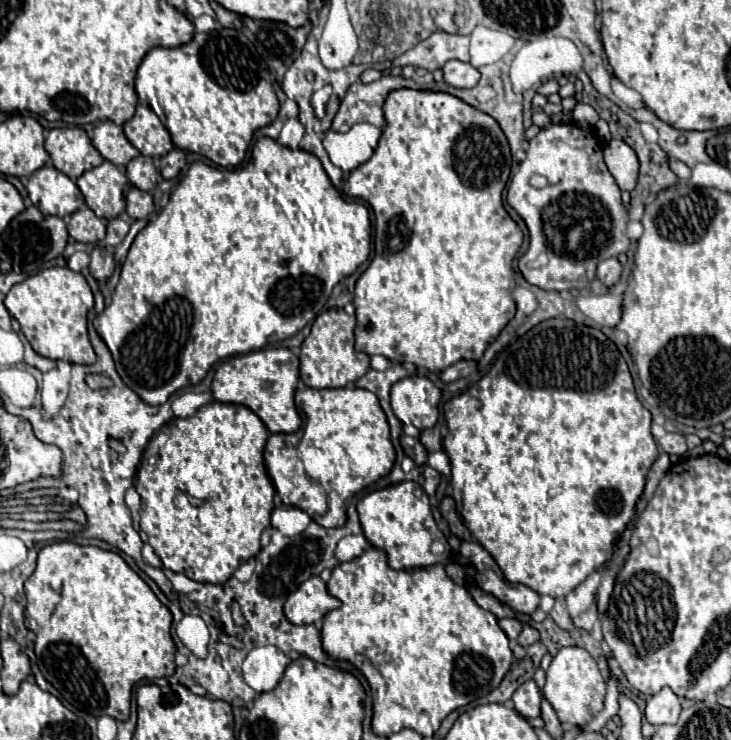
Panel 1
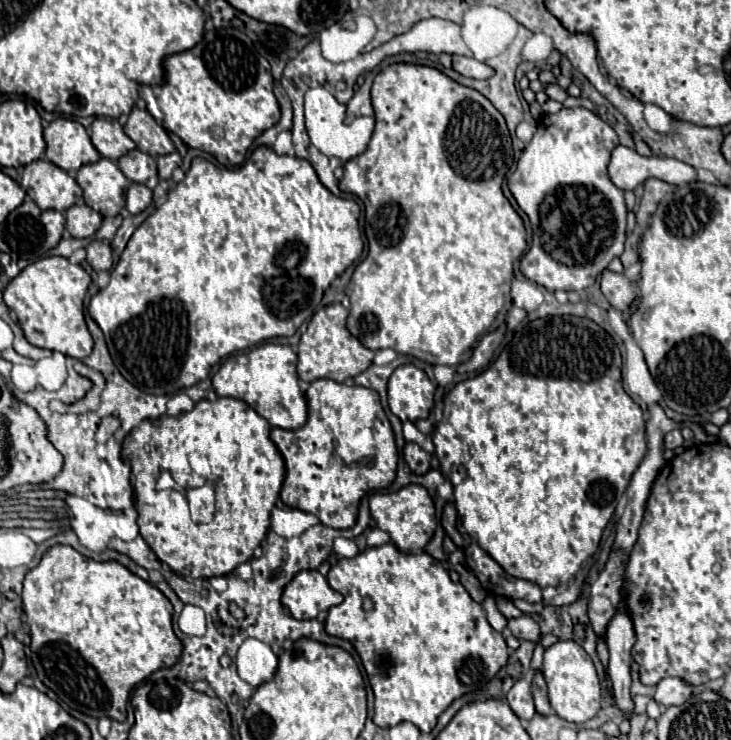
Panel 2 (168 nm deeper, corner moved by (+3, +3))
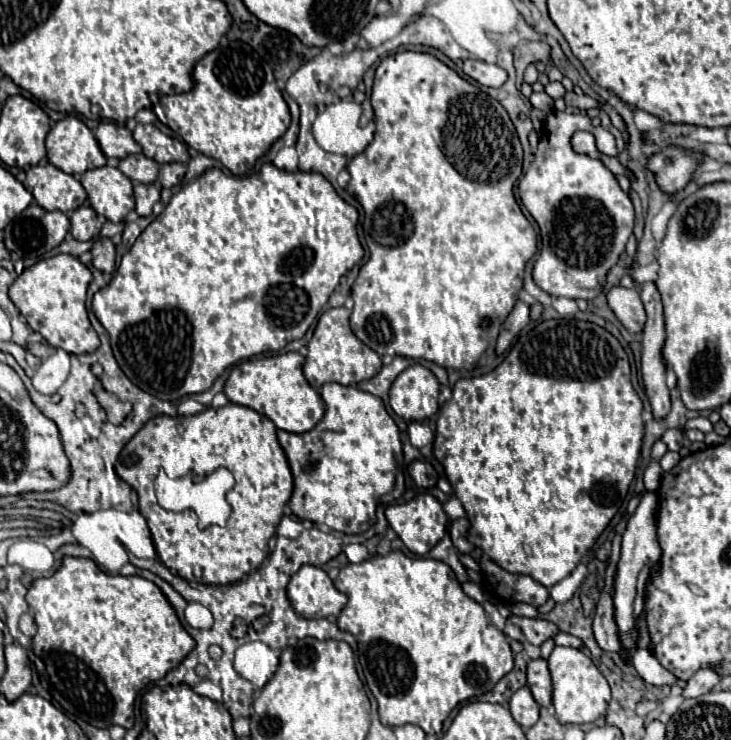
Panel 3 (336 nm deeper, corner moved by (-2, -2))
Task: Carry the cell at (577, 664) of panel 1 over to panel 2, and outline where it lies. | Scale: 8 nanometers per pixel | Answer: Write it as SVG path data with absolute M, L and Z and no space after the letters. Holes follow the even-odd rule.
M564 640L556 642L544 652L544 668L542 668L544 680L548 684L548 698L554 708L554 712L568 720L582 724L598 714L602 708L602 688L600 688L600 678L596 674L592 658L586 654L586 650L574 642L574 640Z

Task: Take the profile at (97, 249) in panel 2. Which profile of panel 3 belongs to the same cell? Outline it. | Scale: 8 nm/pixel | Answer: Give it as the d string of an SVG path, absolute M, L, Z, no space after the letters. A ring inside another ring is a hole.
M99 237L93 247L91 247L91 253L93 253L93 265L103 271L103 273L113 273L115 269L115 245L111 239L107 237Z

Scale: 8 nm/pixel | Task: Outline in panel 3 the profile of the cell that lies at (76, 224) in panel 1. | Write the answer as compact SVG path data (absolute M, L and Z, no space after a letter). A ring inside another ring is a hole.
M87 205L71 211L69 221L71 221L71 235L77 241L91 241L91 239L99 237L99 231L103 225L99 215Z

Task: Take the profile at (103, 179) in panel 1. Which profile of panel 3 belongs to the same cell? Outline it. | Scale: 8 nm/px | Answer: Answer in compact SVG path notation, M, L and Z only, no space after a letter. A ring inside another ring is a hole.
M97 167L81 175L81 185L87 191L91 207L105 215L111 223L125 221L127 213L135 209L133 183L117 167Z

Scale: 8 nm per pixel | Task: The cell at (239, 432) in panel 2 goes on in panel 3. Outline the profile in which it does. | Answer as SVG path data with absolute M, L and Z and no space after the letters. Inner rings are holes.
M229 403L219 409L209 407L193 417L153 417L123 447L115 471L137 491L139 513L147 519L157 555L167 569L175 569L187 581L207 585L237 583L251 569L259 569L293 491L293 475L275 433L277 427L269 417L259 415L251 407ZM159 461L177 461L177 471L193 471L197 479L203 479L219 467L229 469L237 483L227 493L227 501L233 507L227 525L199 529L193 511L173 513L163 509L153 491Z

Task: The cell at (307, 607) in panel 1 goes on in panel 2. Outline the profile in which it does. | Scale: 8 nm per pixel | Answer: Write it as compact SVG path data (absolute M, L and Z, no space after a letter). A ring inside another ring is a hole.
M318 570L300 572L284 590L282 604L296 620L316 618L318 612L342 602L342 596L332 590Z

